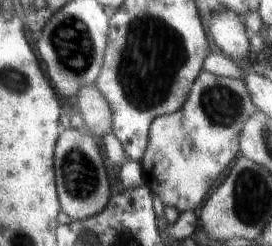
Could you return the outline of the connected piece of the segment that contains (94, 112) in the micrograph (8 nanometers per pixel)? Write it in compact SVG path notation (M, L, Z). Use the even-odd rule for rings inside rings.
M83 86L77 92L77 108L85 126L97 134L105 136L111 132L112 110L107 99L95 86Z

